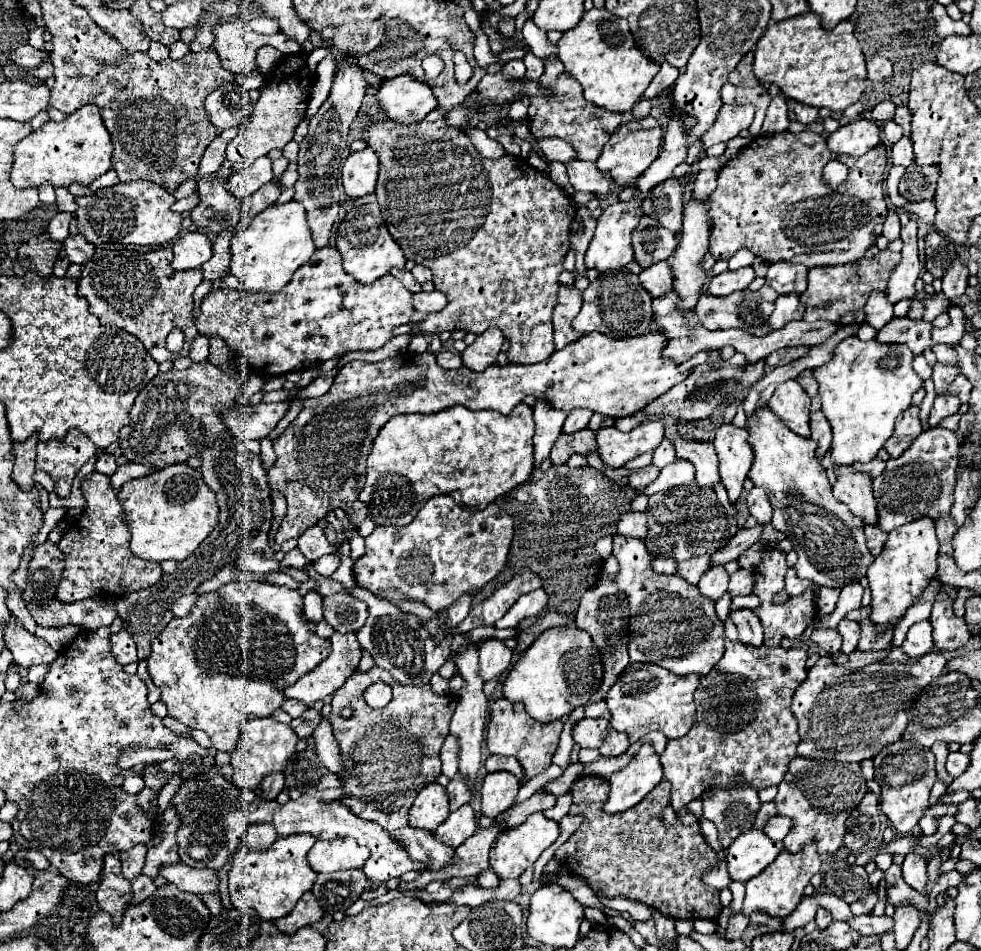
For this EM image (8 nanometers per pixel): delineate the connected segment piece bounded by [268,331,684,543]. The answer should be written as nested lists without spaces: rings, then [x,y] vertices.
[[[650,331],[630,339],[608,339],[602,333],[588,333],[580,337],[576,343],[566,345],[560,351],[554,351],[550,359],[534,365],[490,365],[486,371],[476,373],[468,367],[460,367],[454,371],[442,369],[436,363],[434,353],[426,351],[414,355],[412,351],[400,353],[392,359],[380,363],[366,363],[366,361],[350,361],[346,363],[338,375],[334,377],[332,387],[322,397],[312,397],[304,401],[302,411],[298,417],[286,427],[286,431],[272,441],[276,463],[268,469],[268,485],[284,493],[288,503],[286,517],[280,523],[276,533],[276,543],[286,539],[300,537],[306,527],[318,523],[326,517],[328,511],[342,509],[358,527],[358,523],[368,515],[366,505],[358,499],[358,493],[366,481],[366,457],[370,453],[374,435],[378,429],[392,417],[400,413],[436,413],[452,405],[464,405],[472,411],[476,409],[494,409],[500,413],[510,413],[526,395],[538,397],[546,395],[556,407],[574,409],[574,407],[588,407],[594,413],[610,415],[614,419],[634,415],[636,411],[644,409],[650,401],[666,393],[670,387],[678,385],[684,379],[680,365],[672,359],[664,359],[662,351],[666,349],[666,333],[664,331]]]

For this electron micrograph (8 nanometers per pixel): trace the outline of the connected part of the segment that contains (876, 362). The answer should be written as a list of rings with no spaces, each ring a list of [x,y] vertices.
[[[848,337],[834,349],[832,359],[812,369],[812,377],[818,381],[818,395],[822,399],[822,413],[828,419],[832,427],[832,463],[836,465],[852,465],[852,463],[866,463],[876,457],[878,449],[886,443],[886,439],[892,435],[894,419],[906,411],[912,403],[912,395],[922,387],[922,379],[912,369],[912,359],[908,347],[902,343],[880,343],[876,339],[872,341],[860,341],[858,337]]]

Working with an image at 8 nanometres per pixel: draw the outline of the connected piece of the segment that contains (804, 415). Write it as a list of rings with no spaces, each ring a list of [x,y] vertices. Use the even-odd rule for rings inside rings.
[[[784,381],[778,385],[768,407],[790,431],[800,437],[810,437],[810,397],[798,381]]]

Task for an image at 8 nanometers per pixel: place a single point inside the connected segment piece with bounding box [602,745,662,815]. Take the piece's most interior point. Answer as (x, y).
(628, 787)

